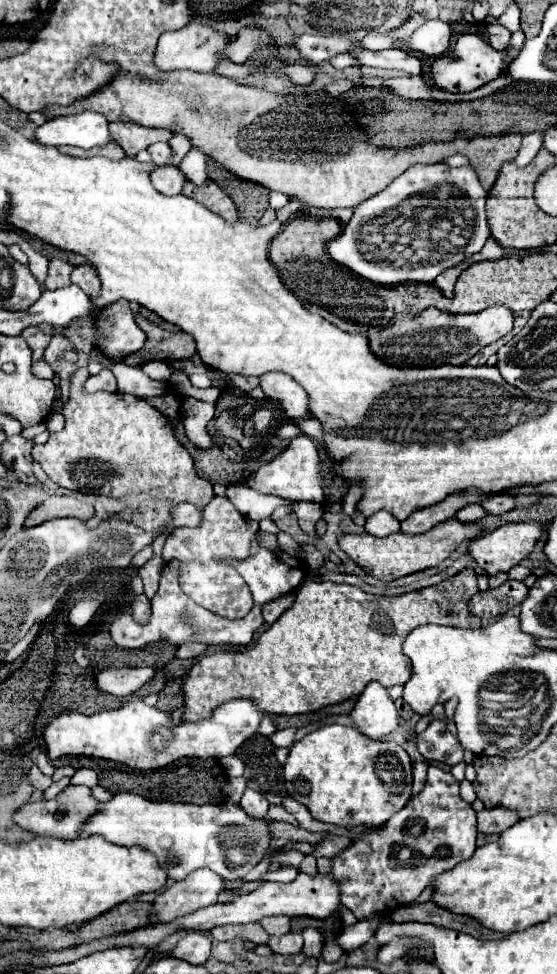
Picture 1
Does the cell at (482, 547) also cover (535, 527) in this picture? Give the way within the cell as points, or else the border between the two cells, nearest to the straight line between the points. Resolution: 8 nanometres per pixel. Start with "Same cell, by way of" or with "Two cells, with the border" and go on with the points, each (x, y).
Same cell, by way of (510, 549)

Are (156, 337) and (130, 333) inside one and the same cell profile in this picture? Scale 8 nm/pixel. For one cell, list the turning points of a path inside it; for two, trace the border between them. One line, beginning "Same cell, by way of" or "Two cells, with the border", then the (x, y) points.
Two cells, with the border (122, 360), (129, 357), (129, 354), (134, 354), (141, 350), (146, 342), (145, 332), (135, 322), (135, 310)

